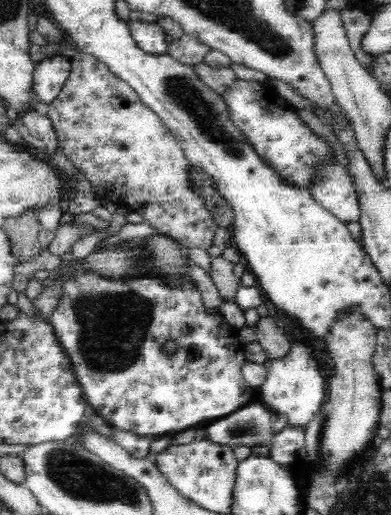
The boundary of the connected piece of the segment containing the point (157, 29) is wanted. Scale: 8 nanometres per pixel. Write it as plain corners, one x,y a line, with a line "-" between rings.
128,21
132,41
148,55
166,54
169,37
156,22

